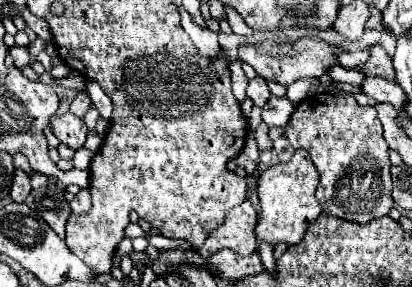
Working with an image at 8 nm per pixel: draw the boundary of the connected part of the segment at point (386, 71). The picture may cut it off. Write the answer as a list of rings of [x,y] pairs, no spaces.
[[[373,44],[369,60],[365,64],[357,66],[355,70],[365,76],[381,76],[389,82],[395,82],[395,68],[393,68],[391,56],[381,48],[381,44]]]

